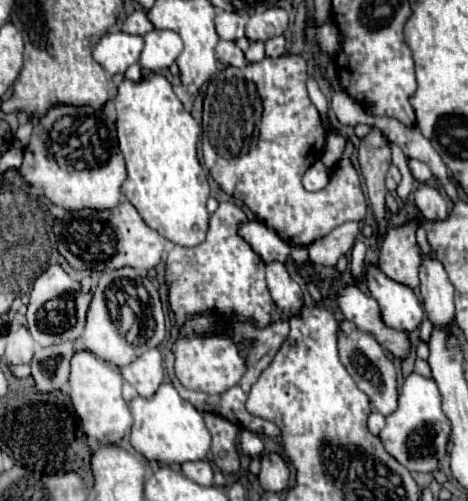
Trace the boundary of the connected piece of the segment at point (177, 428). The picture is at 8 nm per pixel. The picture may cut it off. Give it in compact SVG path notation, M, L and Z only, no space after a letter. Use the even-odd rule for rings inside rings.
M163 383L151 399L143 399L141 395L133 397L131 403L131 413L133 413L133 427L131 427L131 445L135 451L145 455L149 461L159 461L159 463L185 463L185 461L199 461L205 459L209 445L211 445L211 435L203 423L203 413L197 411L191 403L187 403L173 383Z

